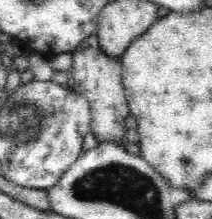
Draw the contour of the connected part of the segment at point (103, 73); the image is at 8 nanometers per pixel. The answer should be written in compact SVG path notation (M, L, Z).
M97 33L85 38L72 53L72 67L69 72L70 86L83 94L90 105L92 121L90 131L97 143L111 142L119 146L128 142L125 121L130 115L129 103L125 97L122 82L121 59L109 57L101 50Z

